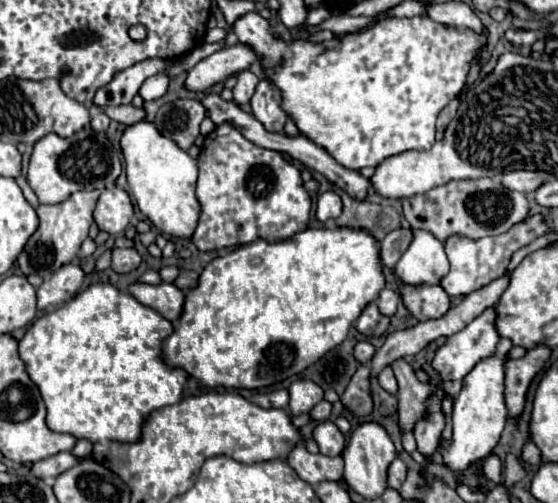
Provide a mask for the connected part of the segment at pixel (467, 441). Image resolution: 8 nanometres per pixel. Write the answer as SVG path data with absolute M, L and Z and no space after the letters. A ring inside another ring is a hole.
M499 339L493 359L483 359L481 363L477 363L477 367L469 373L469 379L465 379L465 391L461 391L461 395L453 403L453 437L449 447L441 449L443 463L453 473L463 473L473 463L487 459L499 443L507 421L507 407L503 399L503 365L507 361L505 355L511 347L513 345L509 343L509 339Z

